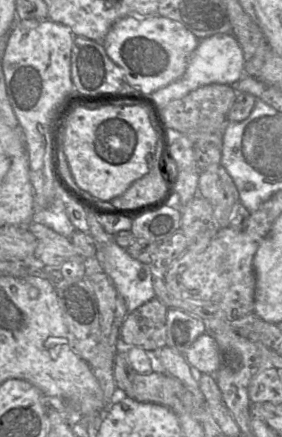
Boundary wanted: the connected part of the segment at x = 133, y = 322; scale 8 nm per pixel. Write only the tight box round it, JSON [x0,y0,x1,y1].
[119,298,168,353]

